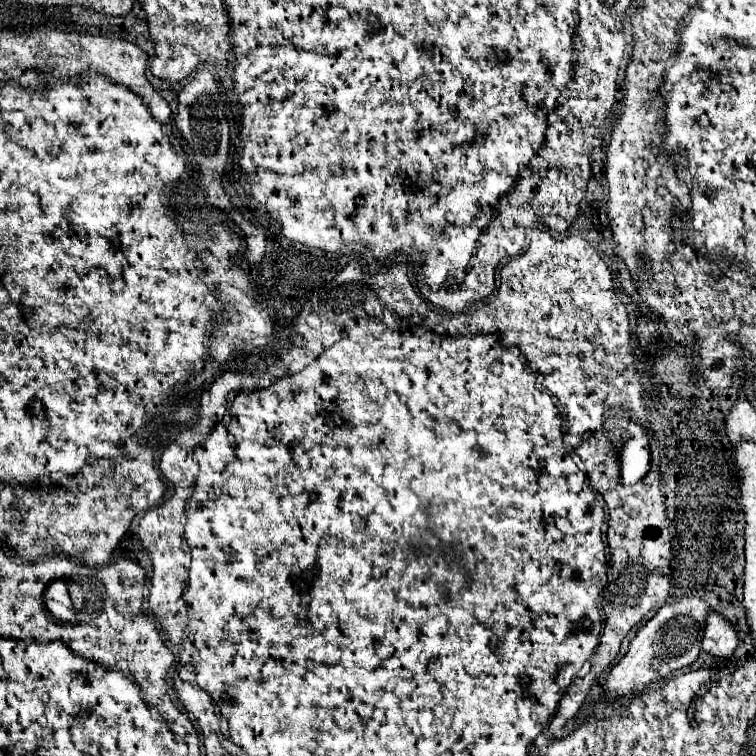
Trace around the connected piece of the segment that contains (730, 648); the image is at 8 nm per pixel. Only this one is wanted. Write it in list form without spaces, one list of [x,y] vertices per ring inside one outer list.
[[[716,611],[708,613],[702,649],[716,657],[730,657],[738,645],[738,635],[732,623]]]

